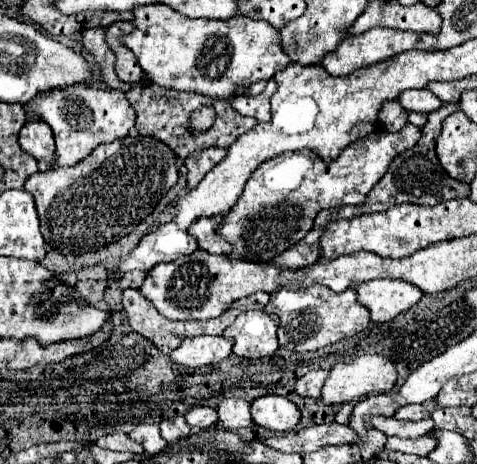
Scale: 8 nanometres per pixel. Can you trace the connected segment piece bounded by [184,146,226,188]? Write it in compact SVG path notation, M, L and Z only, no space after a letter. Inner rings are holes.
M210 146L190 154L184 160L184 166L188 168L188 188L198 184L198 178L202 178L210 168L214 168L214 164L218 164L224 156L226 156L226 148L218 148L218 146Z

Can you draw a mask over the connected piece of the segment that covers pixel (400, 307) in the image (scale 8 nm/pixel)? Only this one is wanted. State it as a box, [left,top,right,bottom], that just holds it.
[356,280,422,322]

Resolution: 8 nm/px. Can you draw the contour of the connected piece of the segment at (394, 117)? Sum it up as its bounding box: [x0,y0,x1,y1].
[378,100,408,132]

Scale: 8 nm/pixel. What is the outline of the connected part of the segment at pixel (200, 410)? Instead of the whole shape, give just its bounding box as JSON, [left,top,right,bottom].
[186,406,218,428]

